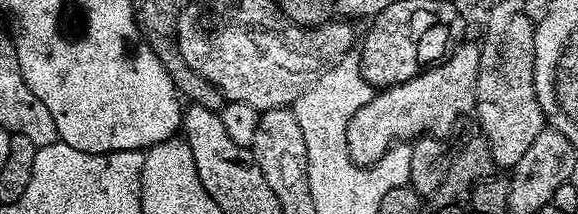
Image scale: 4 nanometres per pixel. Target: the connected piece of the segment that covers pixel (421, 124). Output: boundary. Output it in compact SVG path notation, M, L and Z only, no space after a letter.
M459 44L446 60L429 66L402 85L375 92L374 98L352 115L346 132L346 146L356 165L375 165L399 139L446 135L465 113L475 112L478 103L476 75L482 60L479 46L466 44Z

